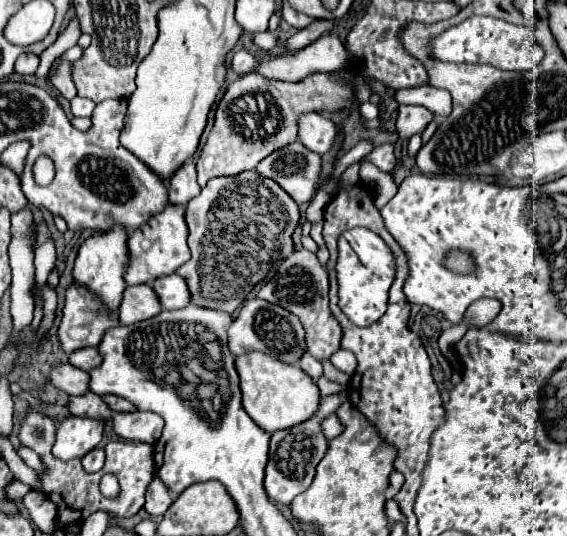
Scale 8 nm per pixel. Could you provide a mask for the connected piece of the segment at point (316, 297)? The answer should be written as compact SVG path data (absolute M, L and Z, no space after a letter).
M300 248L292 256L288 256L280 264L276 276L260 288L258 298L268 300L272 304L278 304L278 306L290 310L292 314L300 316L300 322L304 324L304 330L306 330L308 352L316 360L330 358L336 350L340 350L342 328L340 328L340 324L336 322L336 318L332 316L332 312L328 308L328 272L318 262L316 254L308 252L306 248Z

